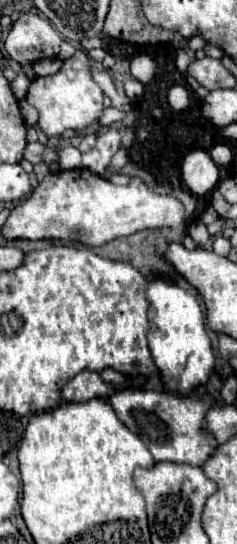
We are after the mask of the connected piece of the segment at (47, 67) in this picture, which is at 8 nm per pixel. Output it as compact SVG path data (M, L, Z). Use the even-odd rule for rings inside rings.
M44 58L34 64L34 72L36 72L36 76L48 76L48 74L54 74L56 70L60 70L60 66L62 66L60 58Z

